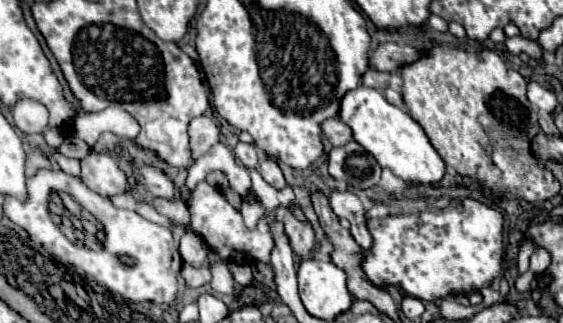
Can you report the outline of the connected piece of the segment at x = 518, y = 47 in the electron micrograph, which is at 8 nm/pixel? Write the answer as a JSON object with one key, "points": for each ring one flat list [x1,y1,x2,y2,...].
{"points":[[509,37,505,39,505,47,511,55,519,55,519,53,527,53,531,59,535,59,537,63,543,61,543,51,535,41,523,39,523,37]]}

